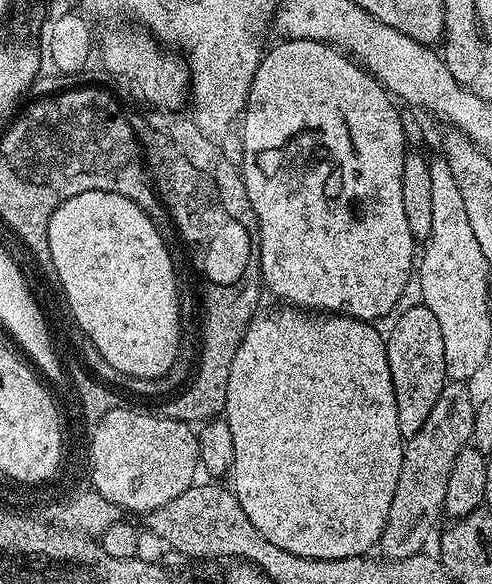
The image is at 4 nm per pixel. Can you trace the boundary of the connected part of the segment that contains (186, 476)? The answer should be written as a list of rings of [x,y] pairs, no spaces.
[[[114,407],[105,412],[92,427],[94,436],[89,436],[90,479],[94,482],[93,490],[108,501],[112,501],[123,512],[139,511],[145,513],[160,509],[160,505],[168,505],[180,493],[195,486],[194,474],[199,474],[198,437],[195,428],[182,423],[176,417],[165,419],[162,415],[145,415],[142,411],[129,411],[126,407]]]

